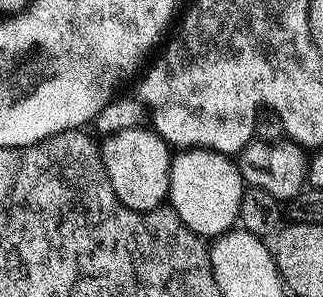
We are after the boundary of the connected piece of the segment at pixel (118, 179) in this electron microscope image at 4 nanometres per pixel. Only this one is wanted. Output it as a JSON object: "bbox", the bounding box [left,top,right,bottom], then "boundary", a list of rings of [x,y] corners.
{"bbox":[100,128,171,210],"boundary":[[[136,128],[107,134],[101,139],[100,153],[104,172],[112,184],[112,192],[125,206],[133,210],[157,210],[170,193],[171,147],[153,129]]]}

